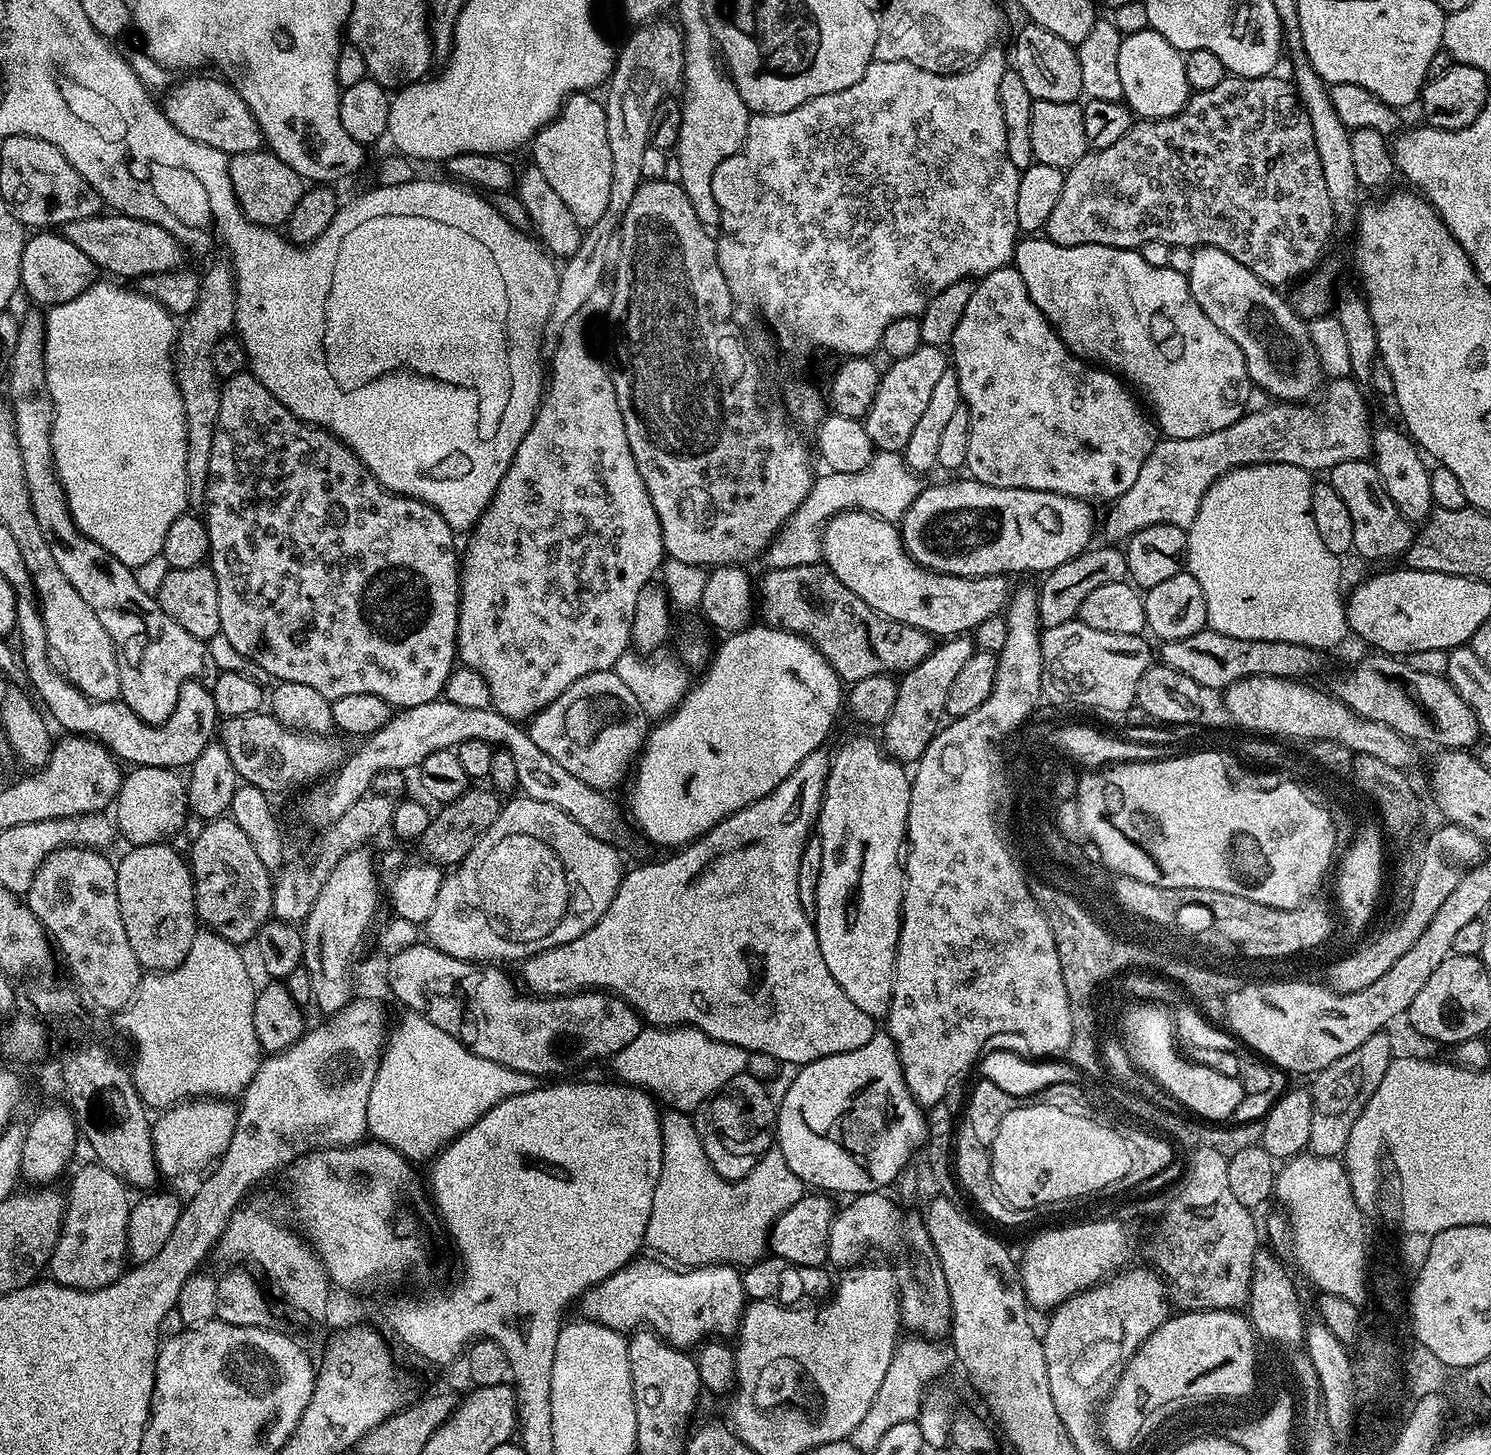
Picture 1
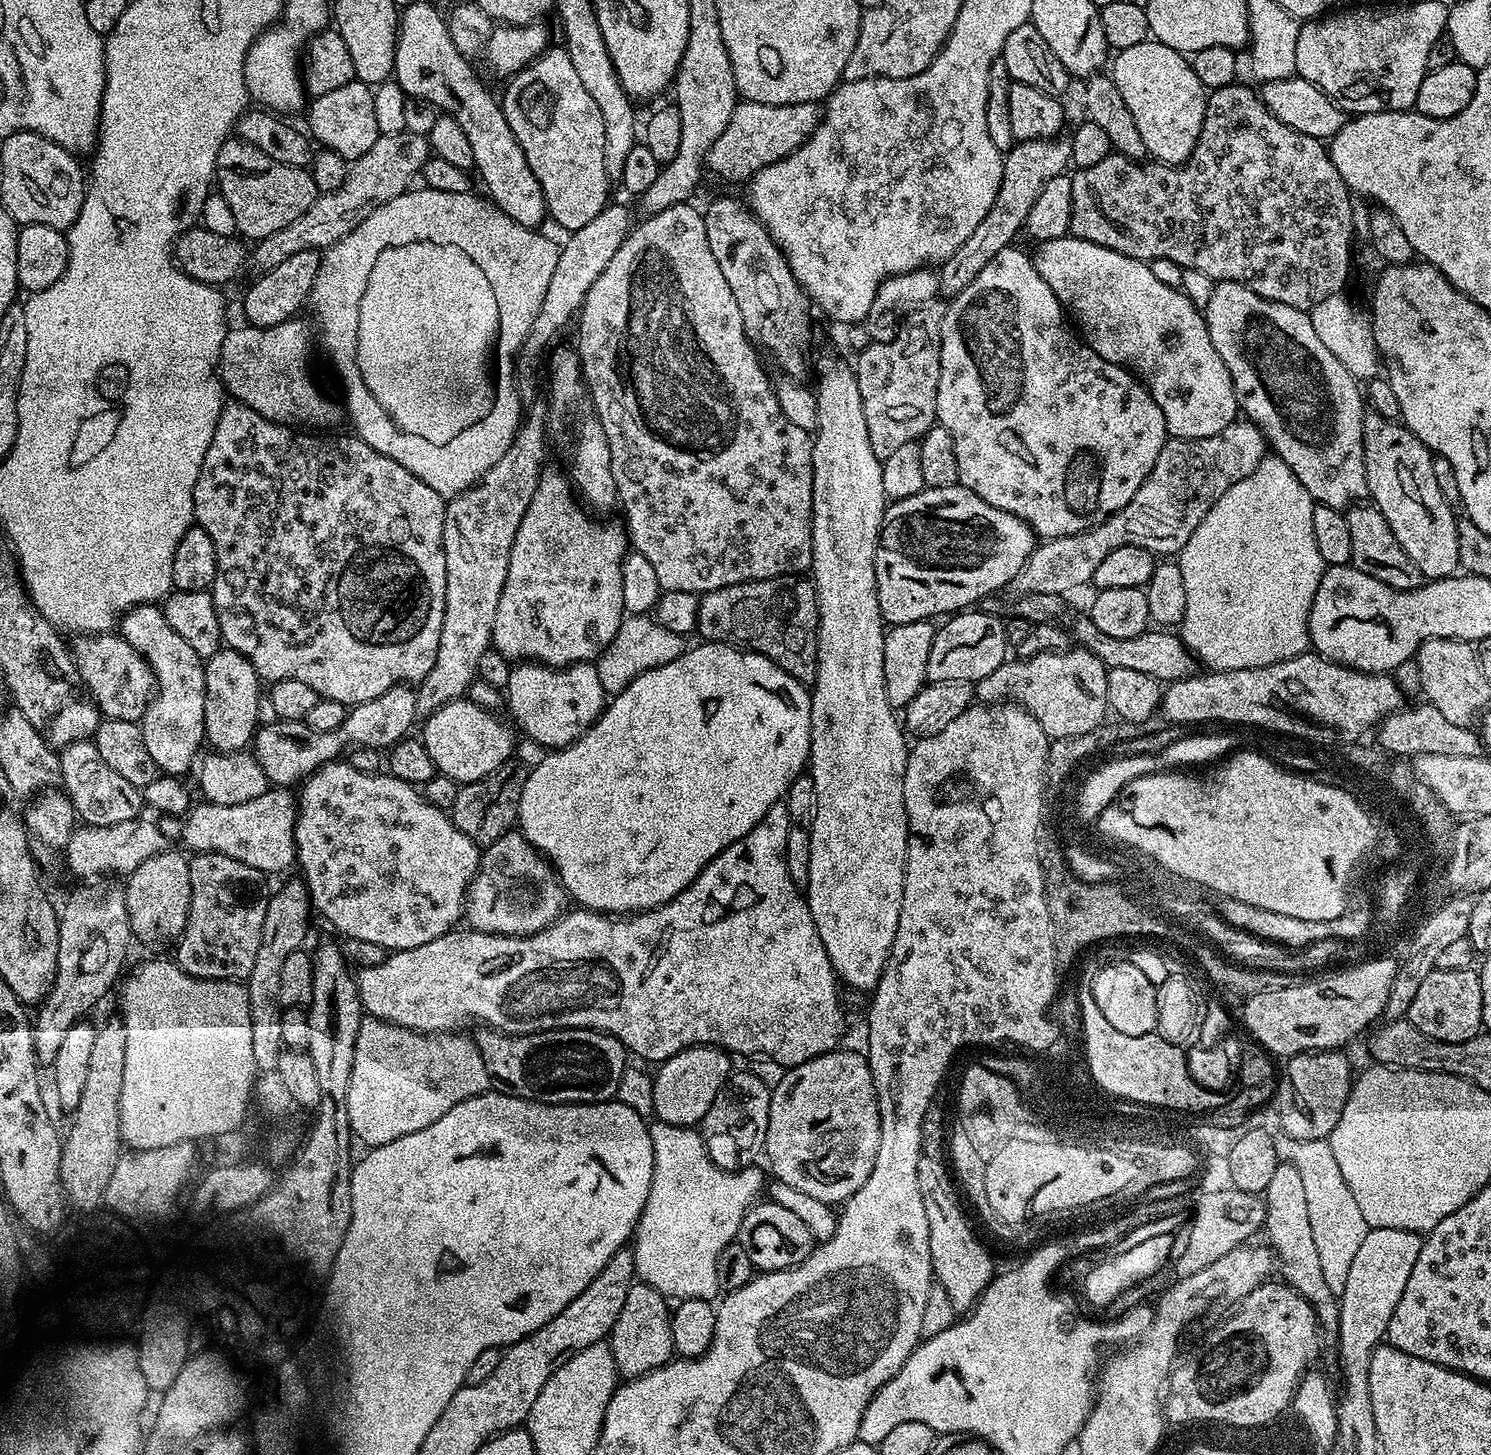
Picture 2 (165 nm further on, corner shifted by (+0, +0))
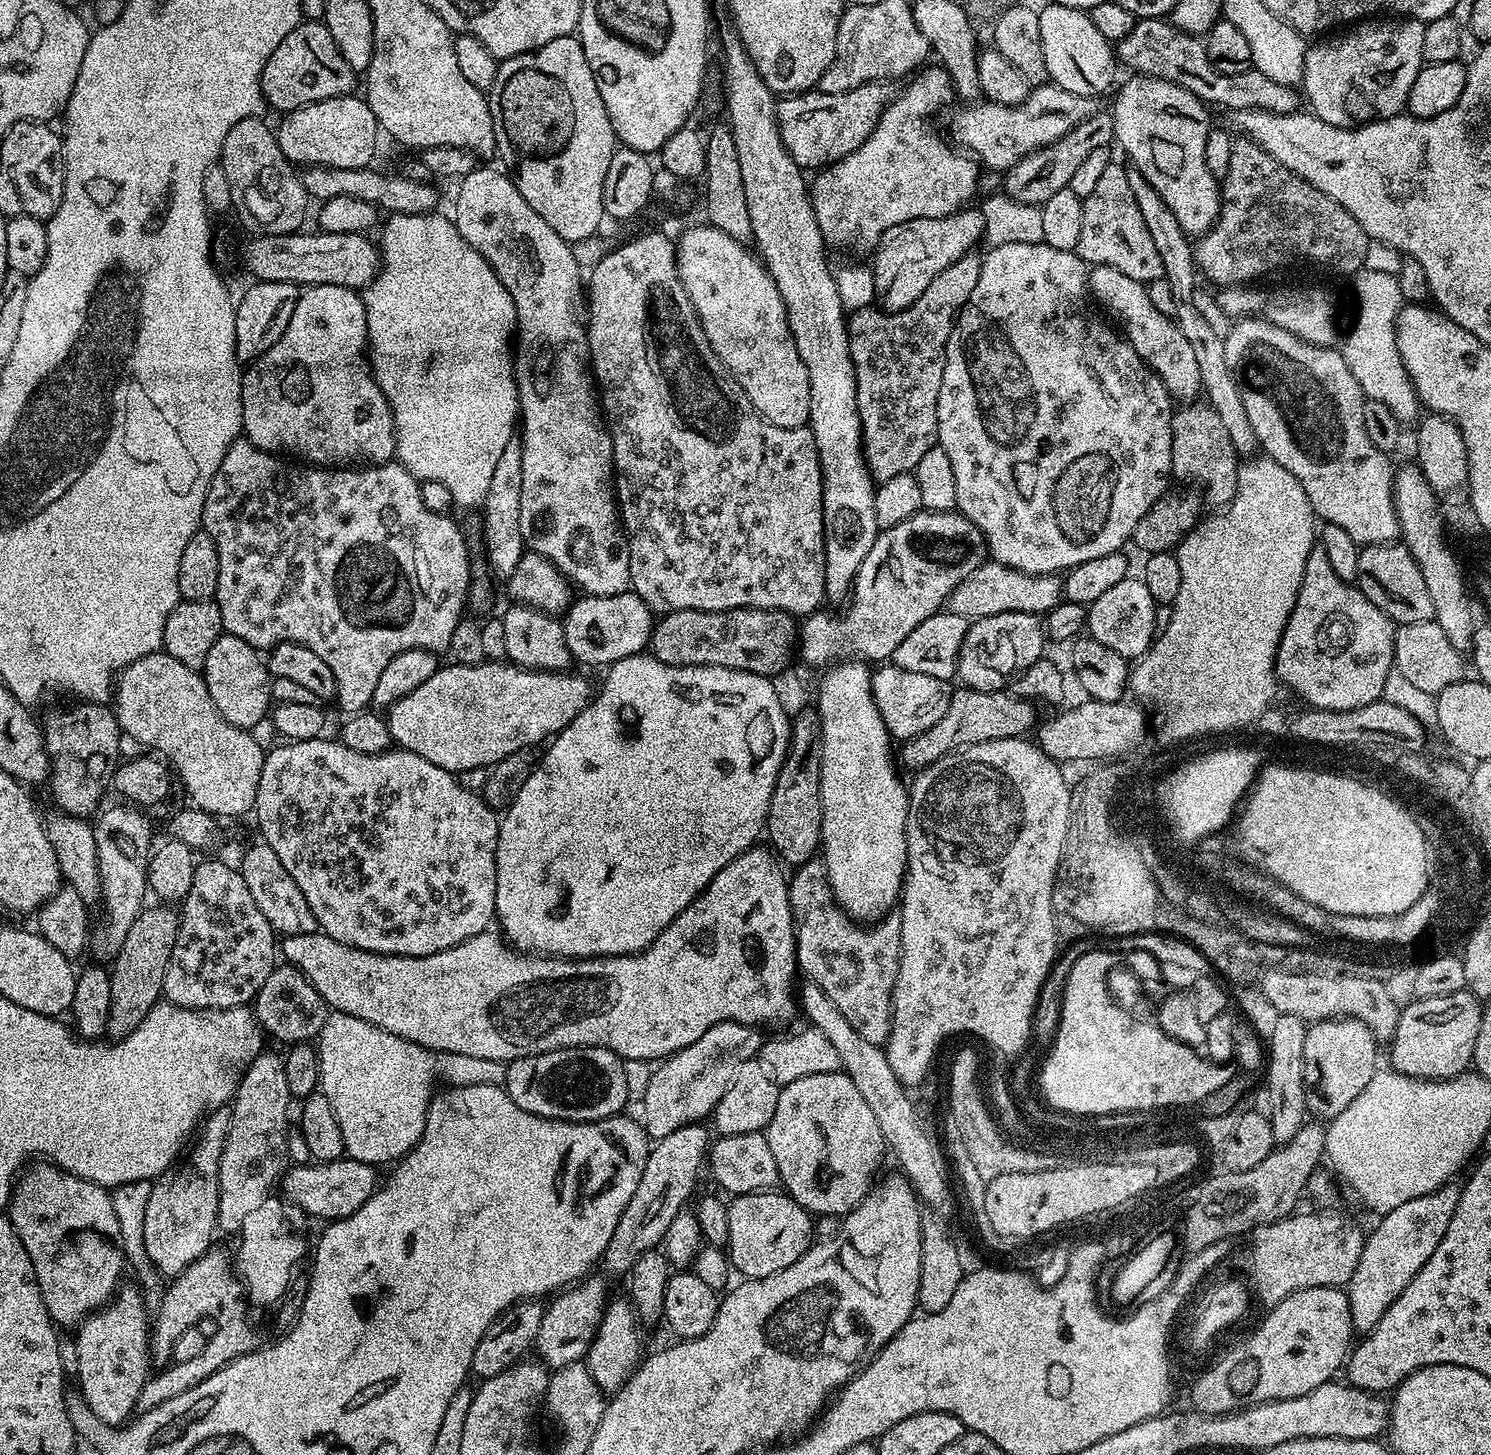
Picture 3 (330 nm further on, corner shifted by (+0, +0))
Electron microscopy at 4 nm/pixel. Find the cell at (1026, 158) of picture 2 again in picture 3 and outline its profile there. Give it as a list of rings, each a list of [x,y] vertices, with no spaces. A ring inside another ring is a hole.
[[[1102,110],[1086,122],[1079,123],[1074,130],[1070,130],[1070,133],[1064,135],[1058,142],[1024,156],[1005,173],[1004,179],[1006,180],[1003,189],[1016,201],[1037,206],[1044,204],[1051,195],[1068,187],[1071,176],[1091,151],[1109,147],[1114,139],[1112,115],[1109,111]]]

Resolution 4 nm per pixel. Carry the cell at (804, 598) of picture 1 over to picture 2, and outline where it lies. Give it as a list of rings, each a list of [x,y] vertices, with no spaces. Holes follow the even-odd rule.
[[[779,576],[765,580],[738,582],[734,586],[722,586],[700,596],[696,615],[696,632],[705,641],[735,644],[737,648],[757,652],[774,662],[799,684],[811,686],[816,683],[816,655],[818,654],[818,602],[816,588],[811,579],[799,576]]]

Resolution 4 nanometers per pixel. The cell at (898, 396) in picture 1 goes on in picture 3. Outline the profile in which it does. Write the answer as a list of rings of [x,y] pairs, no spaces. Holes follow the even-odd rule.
[[[969,254],[946,266],[923,291],[916,302],[900,312],[885,312],[879,306],[859,308],[847,317],[850,358],[854,362],[858,418],[864,440],[864,462],[873,481],[894,478],[897,474],[915,473],[926,450],[937,447],[938,390],[942,390],[942,374],[946,362],[946,342],[960,307],[970,298],[978,282],[981,257]]]

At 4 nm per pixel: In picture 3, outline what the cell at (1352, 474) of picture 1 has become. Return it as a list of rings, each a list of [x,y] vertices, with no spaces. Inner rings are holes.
[[[1403,542],[1366,544],[1358,554],[1358,574],[1355,583],[1378,610],[1382,610],[1397,625],[1426,622],[1434,617],[1434,602],[1426,590],[1426,581],[1418,562]]]

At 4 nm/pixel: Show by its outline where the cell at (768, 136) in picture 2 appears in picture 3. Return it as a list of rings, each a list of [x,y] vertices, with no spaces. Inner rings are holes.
[[[875,80],[842,94],[809,90],[777,99],[776,121],[790,158],[794,158],[794,162],[805,170],[823,170],[854,154],[854,150],[858,150],[858,146],[866,142],[878,118],[892,101],[892,88],[891,83]]]

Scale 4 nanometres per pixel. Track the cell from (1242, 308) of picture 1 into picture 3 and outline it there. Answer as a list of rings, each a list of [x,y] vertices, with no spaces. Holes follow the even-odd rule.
[[[1266,318],[1237,319],[1231,325],[1227,336],[1223,337],[1223,341],[1226,350],[1226,366],[1230,366],[1230,370],[1234,374],[1234,382],[1238,382],[1238,390],[1242,394],[1242,406],[1246,406],[1246,415],[1250,417],[1250,426],[1254,426],[1254,434],[1258,434],[1258,442],[1263,455],[1269,460],[1278,462],[1278,466],[1290,470],[1290,474],[1294,474],[1294,478],[1298,478],[1302,490],[1306,490],[1306,498],[1310,498],[1313,512],[1324,524],[1342,526],[1342,530],[1346,530],[1346,534],[1350,534],[1350,538],[1354,538],[1354,542],[1361,546],[1393,543],[1400,536],[1400,523],[1392,497],[1394,464],[1388,461],[1391,460],[1389,453],[1378,450],[1378,446],[1374,446],[1374,442],[1370,442],[1369,436],[1366,435],[1366,425],[1362,419],[1362,406],[1366,399],[1365,389],[1364,392],[1360,389],[1359,378],[1352,373],[1351,366],[1335,352],[1337,349],[1332,346],[1323,348],[1306,342],[1302,338],[1282,330],[1278,325],[1271,324]]]

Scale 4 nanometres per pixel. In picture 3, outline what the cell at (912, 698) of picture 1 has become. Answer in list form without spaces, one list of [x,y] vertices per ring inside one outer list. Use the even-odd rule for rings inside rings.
[[[1007,612],[984,616],[981,620],[971,621],[966,630],[966,636],[960,643],[960,657],[956,663],[956,676],[965,688],[973,688],[975,692],[998,692],[1007,689],[1012,681],[1026,670],[1026,666],[1045,655],[1046,633],[1044,622],[1040,616],[1025,612]]]

